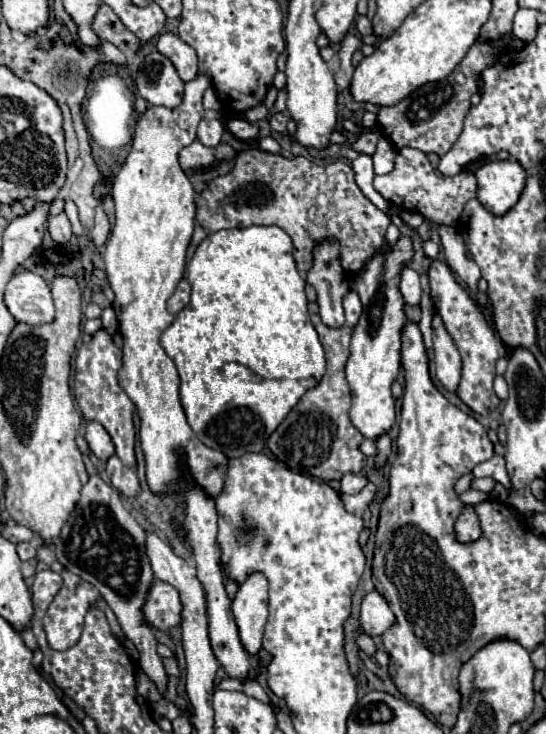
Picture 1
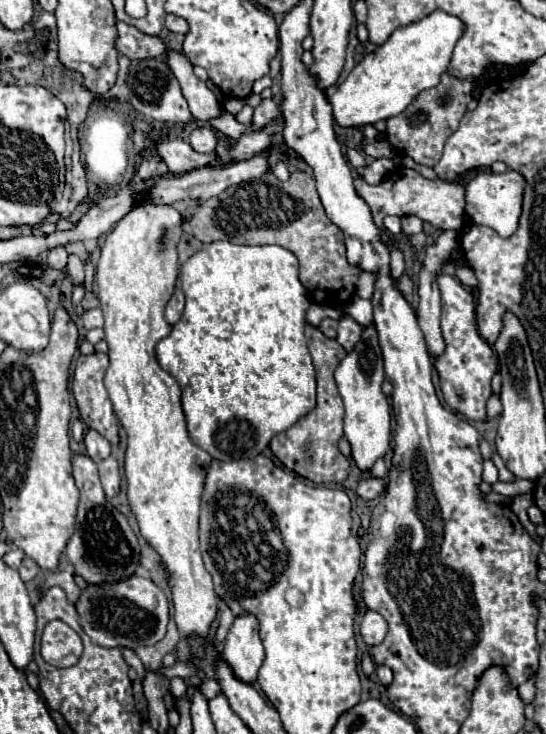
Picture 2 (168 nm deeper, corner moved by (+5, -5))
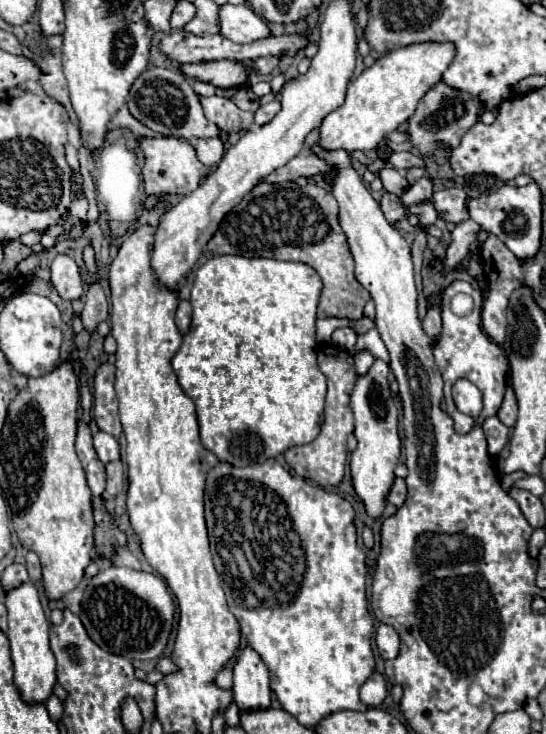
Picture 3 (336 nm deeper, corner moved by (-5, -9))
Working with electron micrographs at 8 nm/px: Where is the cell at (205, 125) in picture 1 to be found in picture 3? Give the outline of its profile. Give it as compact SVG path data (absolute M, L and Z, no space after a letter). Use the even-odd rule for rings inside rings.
M214 137L214 139L198 139L196 141L196 153L198 153L198 159L204 163L204 165L218 165L222 155L224 155L224 145L220 141L220 137Z

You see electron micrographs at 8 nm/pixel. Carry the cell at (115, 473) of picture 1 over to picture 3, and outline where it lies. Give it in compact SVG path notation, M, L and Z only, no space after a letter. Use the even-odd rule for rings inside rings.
M114 461L114 463L108 463L106 465L106 491L116 497L120 491L122 491L122 485L124 485L124 467L120 461Z

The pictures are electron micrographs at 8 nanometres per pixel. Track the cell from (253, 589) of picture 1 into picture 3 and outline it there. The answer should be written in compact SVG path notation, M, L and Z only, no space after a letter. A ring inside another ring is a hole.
M244 647L238 653L232 691L240 709L270 707L270 671L252 647Z

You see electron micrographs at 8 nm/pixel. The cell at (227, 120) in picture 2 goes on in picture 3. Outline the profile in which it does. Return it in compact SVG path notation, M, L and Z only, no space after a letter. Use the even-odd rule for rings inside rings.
M150 67L132 85L128 99L130 113L152 131L172 137L218 137L220 129L202 113L202 105L192 85L178 67Z

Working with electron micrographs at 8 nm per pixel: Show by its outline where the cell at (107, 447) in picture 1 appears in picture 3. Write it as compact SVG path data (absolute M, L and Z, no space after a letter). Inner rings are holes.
M98 431L94 435L94 449L96 449L98 459L102 463L110 463L110 461L118 461L120 459L120 445L118 445L118 441L112 435L104 433L104 431Z

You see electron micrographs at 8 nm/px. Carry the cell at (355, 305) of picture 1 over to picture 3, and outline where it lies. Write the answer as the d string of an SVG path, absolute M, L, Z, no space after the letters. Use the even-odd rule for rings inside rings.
M358 351L358 353L354 353L354 363L356 363L356 371L360 373L360 375L364 375L368 369L370 369L370 365L372 365L372 361L374 361L374 357L372 357L372 353L370 351Z

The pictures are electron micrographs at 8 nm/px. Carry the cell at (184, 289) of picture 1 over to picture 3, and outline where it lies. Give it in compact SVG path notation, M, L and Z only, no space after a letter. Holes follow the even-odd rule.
M180 301L178 311L176 311L176 325L180 329L180 333L186 333L192 321L192 305L190 301Z

